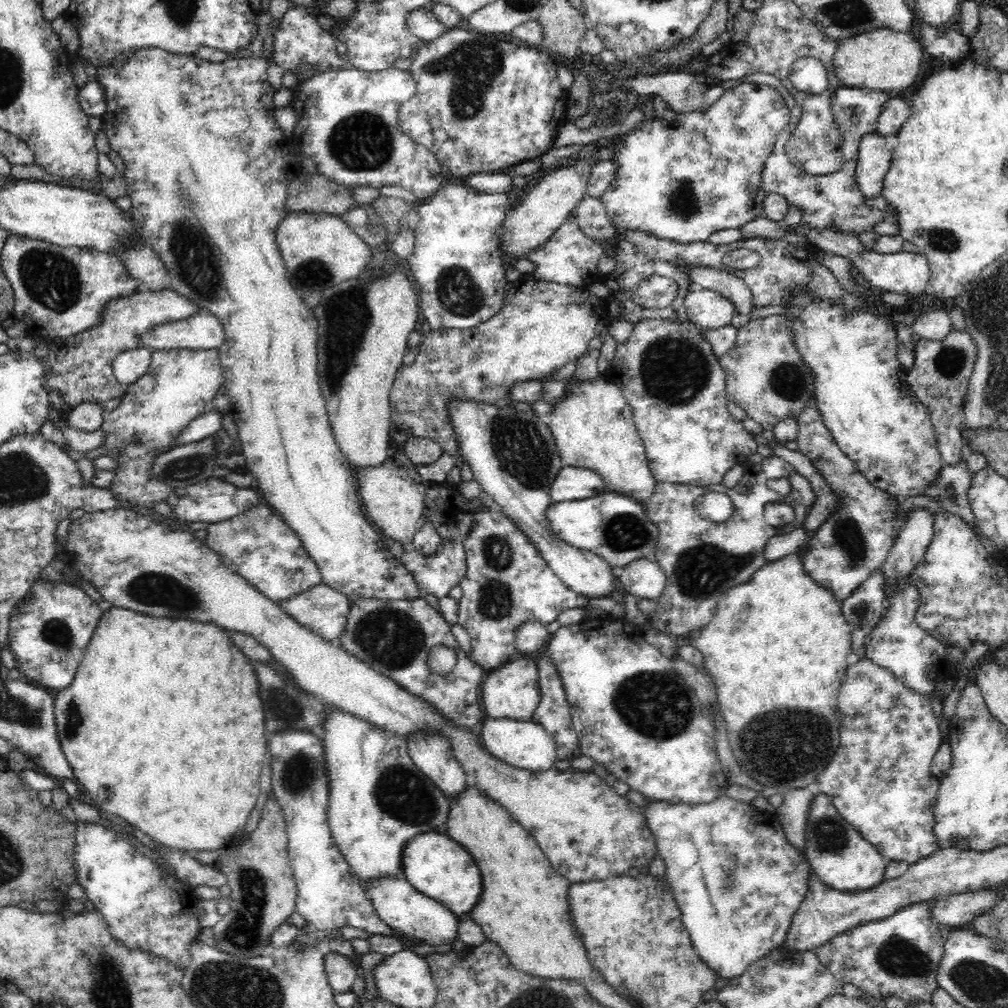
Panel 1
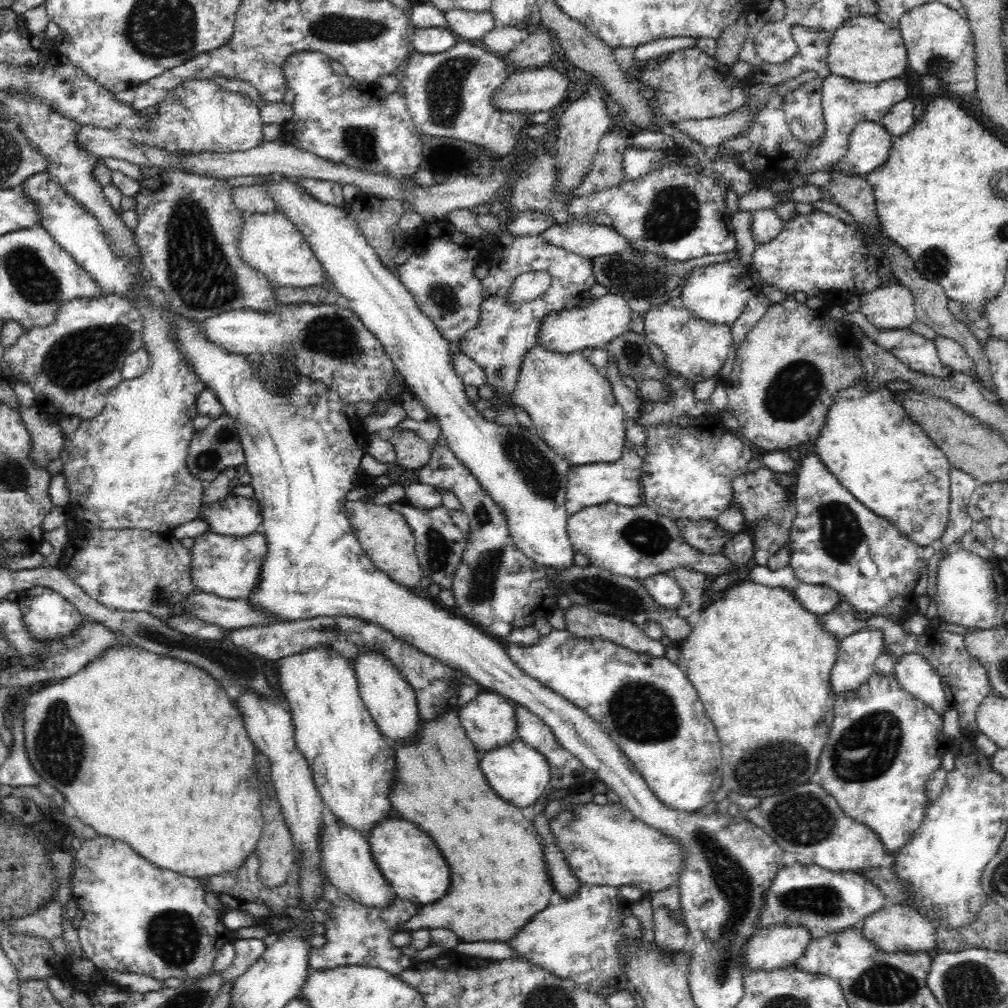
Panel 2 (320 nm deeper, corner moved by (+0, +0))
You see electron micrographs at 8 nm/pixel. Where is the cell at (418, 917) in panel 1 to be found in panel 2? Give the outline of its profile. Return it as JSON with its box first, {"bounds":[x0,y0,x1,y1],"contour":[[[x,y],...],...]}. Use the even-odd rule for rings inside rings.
{"bounds":[320,820,396,910],"contour":[[[337,820],[334,824],[324,823],[320,836],[322,861],[329,884],[348,895],[352,901],[373,909],[384,910],[396,902],[396,892],[386,883],[371,854],[367,838],[362,833]]]}

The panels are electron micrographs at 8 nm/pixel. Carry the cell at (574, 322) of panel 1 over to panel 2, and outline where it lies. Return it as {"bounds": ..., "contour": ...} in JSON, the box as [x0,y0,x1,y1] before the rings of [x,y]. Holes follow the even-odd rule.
{"bounds":[537,293,634,354],"contour":[[[607,293],[593,299],[588,306],[582,308],[566,308],[546,314],[537,331],[537,344],[544,345],[553,353],[570,354],[587,348],[605,348],[613,338],[630,331],[634,313],[627,299],[618,294]]]}

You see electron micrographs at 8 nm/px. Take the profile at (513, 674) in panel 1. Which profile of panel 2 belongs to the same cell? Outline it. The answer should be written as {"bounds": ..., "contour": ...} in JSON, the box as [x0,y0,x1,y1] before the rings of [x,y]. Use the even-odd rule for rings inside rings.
{"bounds":[458,692,519,752],"contour":[[[497,692],[478,693],[474,699],[460,706],[458,714],[467,737],[480,752],[492,750],[493,747],[506,746],[519,738],[514,702]]]}

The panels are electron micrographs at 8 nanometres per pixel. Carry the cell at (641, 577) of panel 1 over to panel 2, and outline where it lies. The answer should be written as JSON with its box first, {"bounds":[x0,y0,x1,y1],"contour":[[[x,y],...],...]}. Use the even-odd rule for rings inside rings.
{"bounds":[643,573,684,610],"contour":[[[671,573],[652,574],[652,576],[644,578],[643,583],[646,589],[648,589],[650,596],[660,606],[670,610],[676,610],[680,606],[681,599],[684,598],[680,585]]]}

